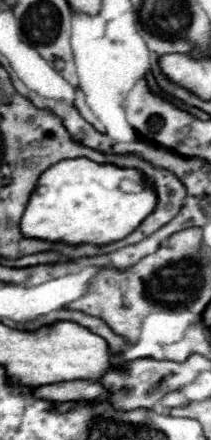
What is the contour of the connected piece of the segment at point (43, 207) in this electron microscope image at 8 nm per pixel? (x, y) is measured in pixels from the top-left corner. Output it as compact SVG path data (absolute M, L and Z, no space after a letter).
M65 159L49 167L37 181L35 191L29 197L27 209L21 217L21 233L27 239L41 239L51 243L65 243L65 245L109 245L119 239L125 239L131 231L139 227L139 223L155 209L157 195L149 187L139 193L123 193L119 183L129 179L129 171L119 169L115 165L97 165L89 159Z

